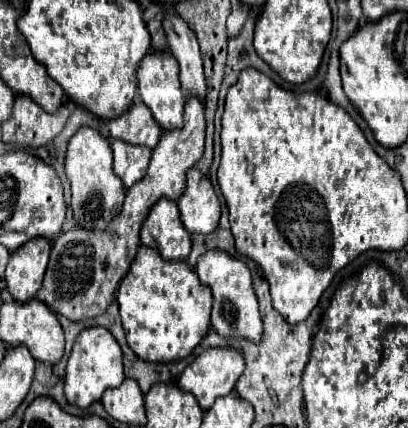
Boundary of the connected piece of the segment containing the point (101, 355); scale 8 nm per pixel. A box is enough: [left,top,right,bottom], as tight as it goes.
[64,327,124,407]

